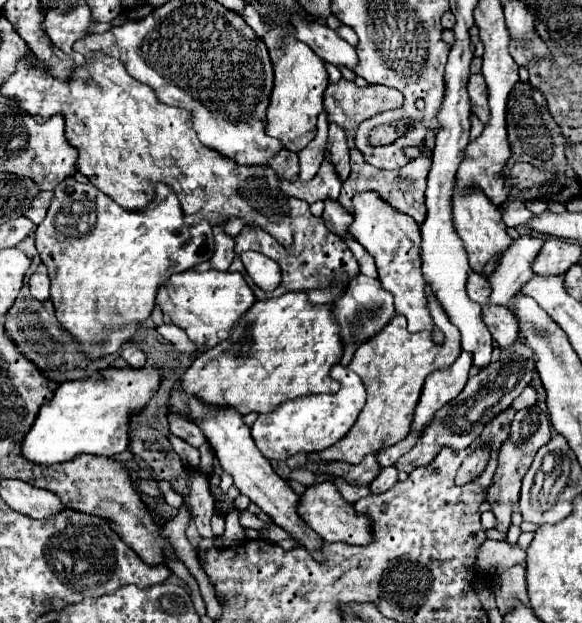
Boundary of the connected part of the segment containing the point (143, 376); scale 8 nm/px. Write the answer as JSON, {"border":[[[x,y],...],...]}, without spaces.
{"border":[[[108,367],[88,379],[66,381],[54,391],[52,401],[42,405],[34,425],[22,441],[22,457],[36,465],[58,465],[78,455],[114,457],[128,447],[128,417],[140,411],[160,385],[158,367],[116,369]]]}

